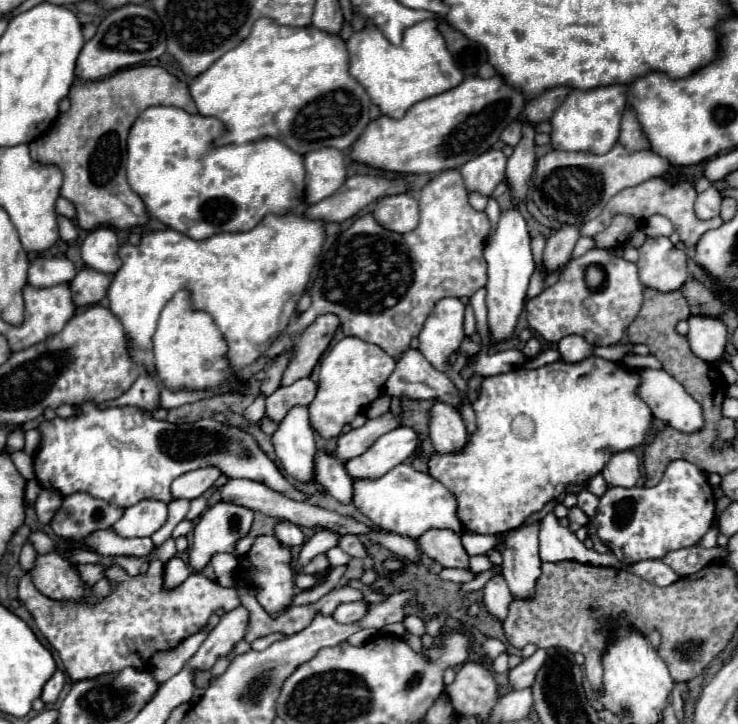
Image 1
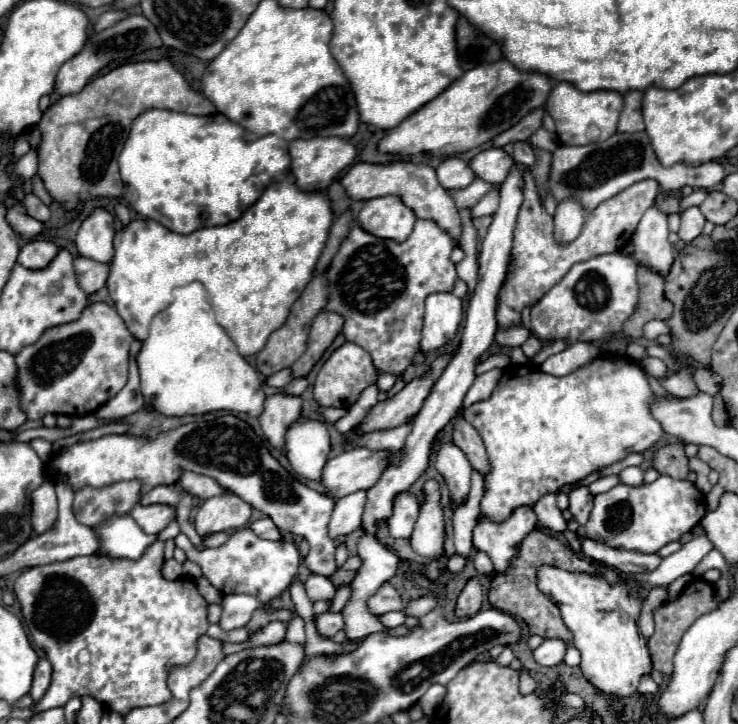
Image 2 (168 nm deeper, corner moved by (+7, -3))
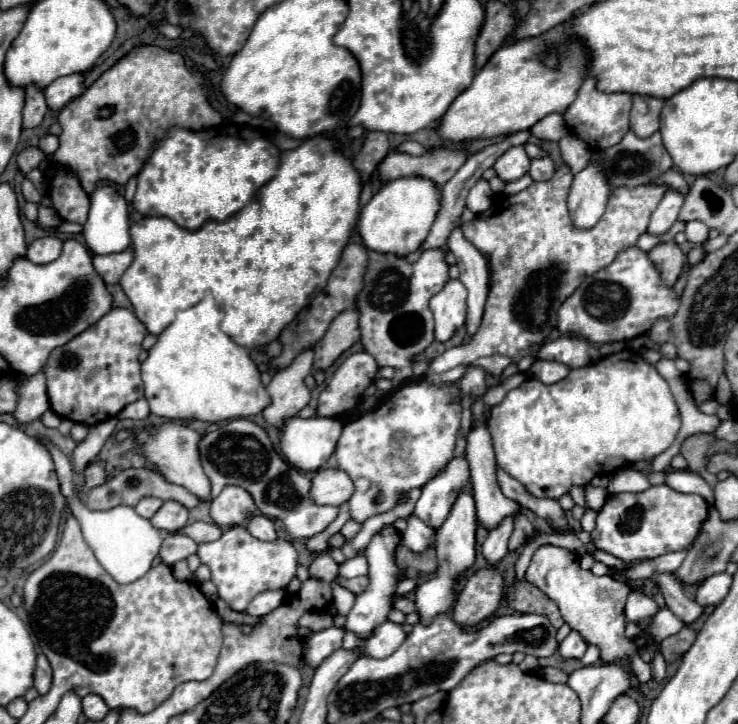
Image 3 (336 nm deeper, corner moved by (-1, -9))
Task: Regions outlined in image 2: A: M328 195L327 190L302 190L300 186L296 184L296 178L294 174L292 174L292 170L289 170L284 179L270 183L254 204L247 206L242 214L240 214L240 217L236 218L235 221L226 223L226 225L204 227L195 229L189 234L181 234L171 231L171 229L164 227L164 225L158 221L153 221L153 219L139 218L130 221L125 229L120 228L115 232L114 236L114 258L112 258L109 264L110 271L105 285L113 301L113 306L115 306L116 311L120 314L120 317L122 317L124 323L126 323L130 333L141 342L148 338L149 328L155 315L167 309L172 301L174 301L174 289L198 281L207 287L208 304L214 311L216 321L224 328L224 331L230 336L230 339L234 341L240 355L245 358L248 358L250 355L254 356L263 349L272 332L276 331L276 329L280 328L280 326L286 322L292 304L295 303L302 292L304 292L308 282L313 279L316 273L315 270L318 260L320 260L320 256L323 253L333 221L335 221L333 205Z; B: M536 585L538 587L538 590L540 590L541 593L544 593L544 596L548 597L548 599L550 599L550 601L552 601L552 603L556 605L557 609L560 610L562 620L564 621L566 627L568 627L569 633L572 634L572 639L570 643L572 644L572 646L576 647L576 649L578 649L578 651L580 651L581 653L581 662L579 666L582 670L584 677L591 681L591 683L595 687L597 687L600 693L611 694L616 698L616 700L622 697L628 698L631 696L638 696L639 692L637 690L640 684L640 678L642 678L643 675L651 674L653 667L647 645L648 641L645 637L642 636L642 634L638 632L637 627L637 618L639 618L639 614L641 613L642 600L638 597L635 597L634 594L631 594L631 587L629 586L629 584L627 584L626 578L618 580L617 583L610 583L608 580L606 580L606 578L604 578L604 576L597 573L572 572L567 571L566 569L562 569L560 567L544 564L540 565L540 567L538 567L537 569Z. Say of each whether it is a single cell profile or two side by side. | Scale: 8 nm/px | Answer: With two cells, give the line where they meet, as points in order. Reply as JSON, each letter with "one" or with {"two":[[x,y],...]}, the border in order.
{"A":"one","B":"one"}

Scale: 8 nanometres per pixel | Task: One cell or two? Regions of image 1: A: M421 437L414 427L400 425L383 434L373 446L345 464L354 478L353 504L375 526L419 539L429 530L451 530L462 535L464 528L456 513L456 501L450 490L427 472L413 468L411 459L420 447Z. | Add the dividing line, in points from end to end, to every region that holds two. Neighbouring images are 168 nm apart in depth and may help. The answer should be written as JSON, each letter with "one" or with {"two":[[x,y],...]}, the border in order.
{"A":{"two":[[410,460],[400,461],[378,477],[354,479]]}}

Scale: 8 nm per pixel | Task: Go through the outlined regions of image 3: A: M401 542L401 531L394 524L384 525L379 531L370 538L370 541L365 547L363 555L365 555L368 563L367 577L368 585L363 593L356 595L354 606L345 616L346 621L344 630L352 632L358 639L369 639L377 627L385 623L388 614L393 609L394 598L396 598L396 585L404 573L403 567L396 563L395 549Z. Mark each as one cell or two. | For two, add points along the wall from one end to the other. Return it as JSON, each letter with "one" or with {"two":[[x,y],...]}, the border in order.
{"A":"one"}

